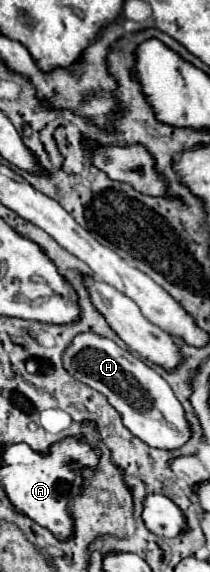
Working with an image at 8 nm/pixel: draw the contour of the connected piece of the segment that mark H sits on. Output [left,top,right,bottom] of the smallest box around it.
[64,333,190,451]

